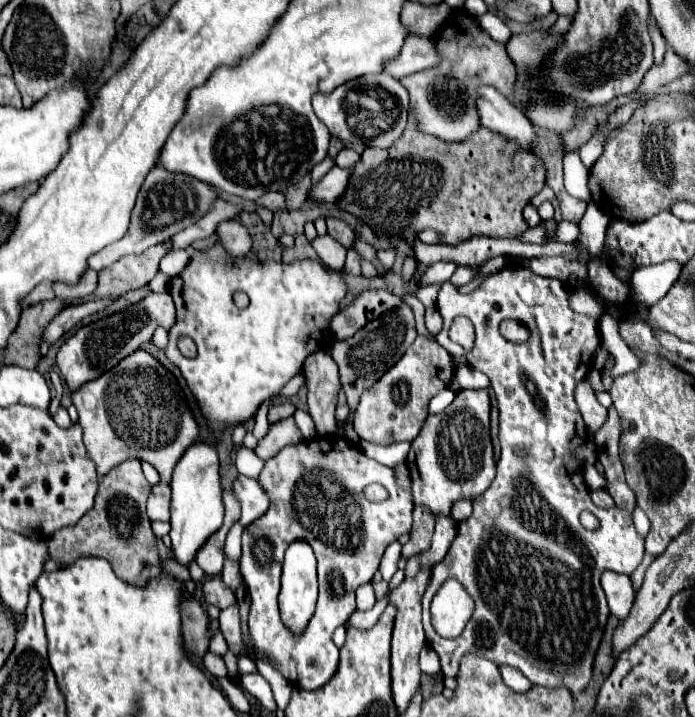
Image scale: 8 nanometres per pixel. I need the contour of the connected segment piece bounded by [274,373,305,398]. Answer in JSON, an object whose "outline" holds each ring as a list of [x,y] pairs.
{"outline":[[[302,373],[294,376],[274,398],[291,398],[296,395],[299,389],[305,384],[305,377]]]}

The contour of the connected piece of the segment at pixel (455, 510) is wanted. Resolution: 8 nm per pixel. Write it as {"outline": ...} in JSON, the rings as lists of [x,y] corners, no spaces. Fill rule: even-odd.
{"outline":[[[472,498],[470,500],[458,500],[451,508],[451,516],[456,522],[466,520],[472,514]]]}

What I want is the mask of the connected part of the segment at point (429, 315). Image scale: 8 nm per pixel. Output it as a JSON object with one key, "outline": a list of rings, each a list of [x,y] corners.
{"outline":[[[426,306],[426,328],[430,330],[430,334],[438,334],[442,328],[442,318],[436,310],[436,306]]]}

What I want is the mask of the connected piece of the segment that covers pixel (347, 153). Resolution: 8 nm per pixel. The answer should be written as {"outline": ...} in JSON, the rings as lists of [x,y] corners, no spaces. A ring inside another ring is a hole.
{"outline":[[[344,148],[344,150],[340,150],[340,154],[336,158],[336,164],[340,168],[352,168],[356,164],[356,160],[360,160],[360,154],[350,150],[350,148]]]}

